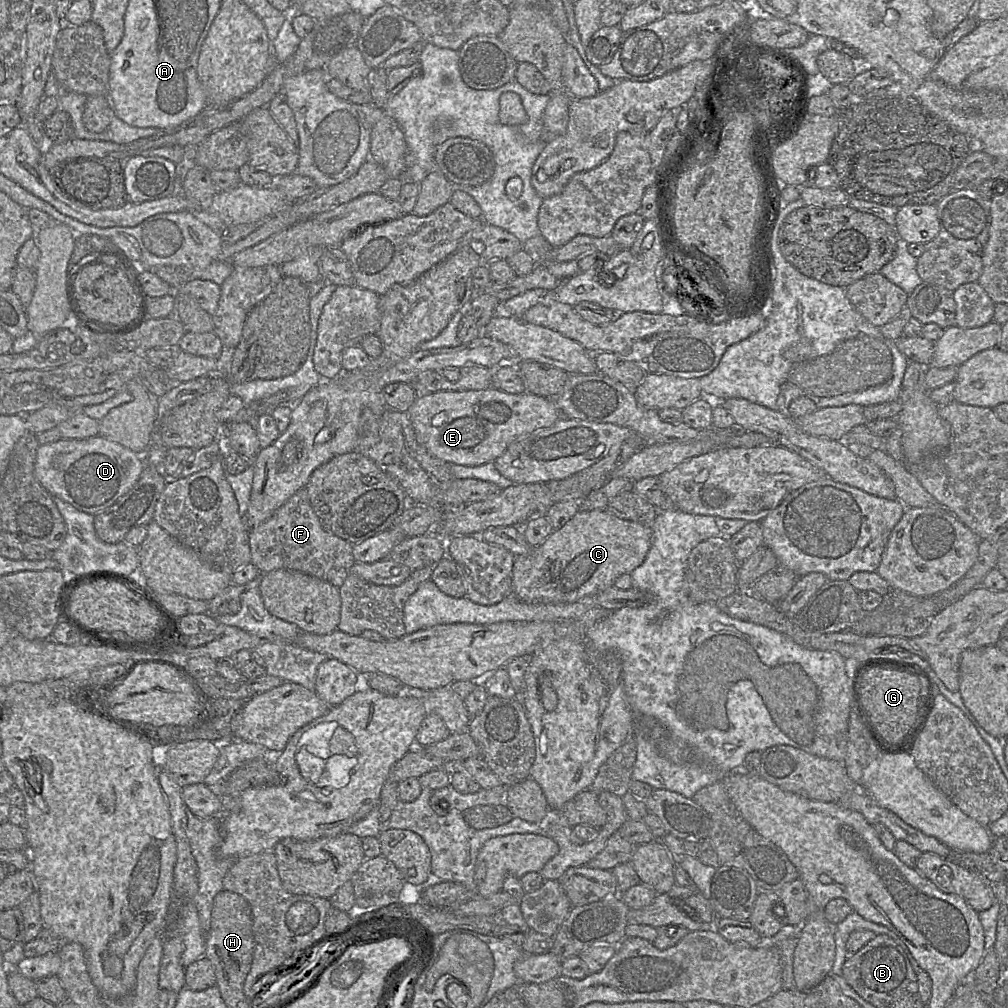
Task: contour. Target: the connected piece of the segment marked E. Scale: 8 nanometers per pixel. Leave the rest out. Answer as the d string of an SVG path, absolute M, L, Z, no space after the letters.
M491 386L484 390L440 391L419 395L408 410L408 417L413 425L417 441L430 454L447 463L481 466L495 461L515 440L535 430L552 426L562 415L553 399L528 392L510 394Z

